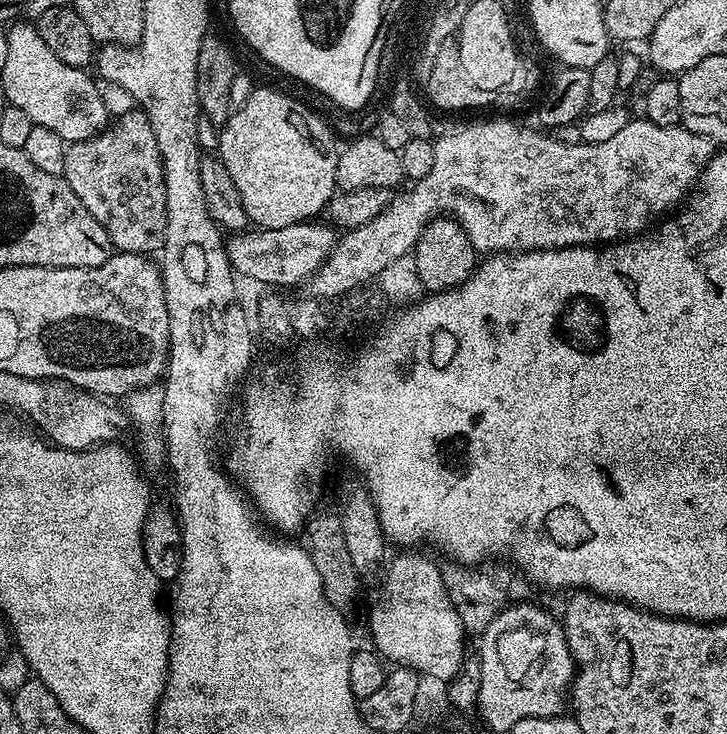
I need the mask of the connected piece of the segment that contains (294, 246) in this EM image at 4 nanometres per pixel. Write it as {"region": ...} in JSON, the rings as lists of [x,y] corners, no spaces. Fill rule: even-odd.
{"region":[[[318,220],[304,221],[291,224],[286,227],[257,229],[257,234],[251,232],[235,233],[226,242],[225,248],[228,252],[228,260],[232,264],[233,271],[239,277],[250,278],[260,284],[270,286],[294,286],[300,282],[305,283],[308,279],[318,273],[321,265],[328,260],[336,245],[337,231],[328,223]]]}

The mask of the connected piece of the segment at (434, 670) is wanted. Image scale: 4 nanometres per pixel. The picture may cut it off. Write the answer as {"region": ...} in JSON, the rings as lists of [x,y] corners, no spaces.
{"region":[[[404,550],[401,552],[404,552],[401,554],[401,556],[396,556],[392,561],[390,561],[390,559],[387,561],[386,570],[388,568],[388,573],[386,573],[384,576],[385,592],[381,594],[380,601],[378,601],[377,604],[374,605],[368,612],[368,632],[370,635],[372,635],[373,644],[371,644],[371,647],[375,649],[375,651],[379,653],[379,655],[383,657],[385,661],[391,662],[391,660],[393,660],[393,665],[411,669],[421,677],[425,678],[425,676],[433,676],[433,678],[436,680],[444,680],[443,682],[451,681],[452,677],[461,671],[460,663],[462,663],[464,660],[464,639],[466,639],[464,627],[458,618],[458,614],[452,608],[452,603],[448,597],[448,591],[444,588],[444,577],[441,569],[439,567],[435,568],[435,566],[432,565],[426,557],[415,556],[415,554],[412,553],[415,551]]]}

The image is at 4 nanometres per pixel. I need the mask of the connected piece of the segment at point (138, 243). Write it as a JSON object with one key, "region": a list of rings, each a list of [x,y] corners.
{"region":[[[135,111],[126,113],[99,136],[69,143],[63,178],[106,230],[117,253],[153,254],[163,249],[168,221],[164,160],[152,124],[143,111]]]}

